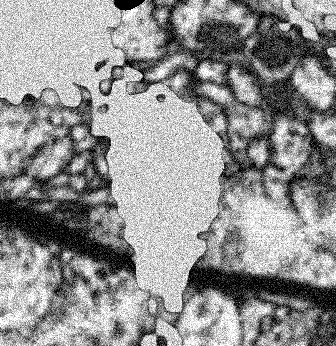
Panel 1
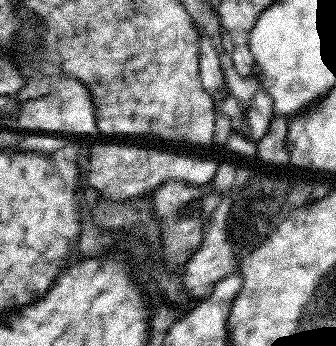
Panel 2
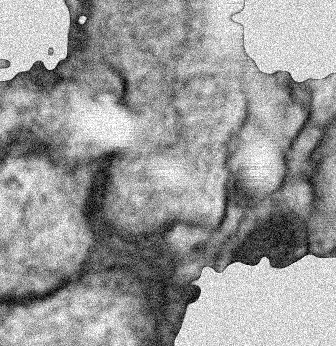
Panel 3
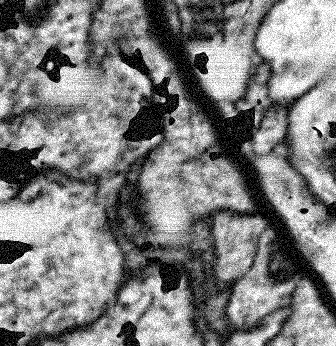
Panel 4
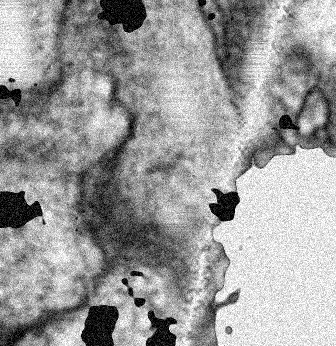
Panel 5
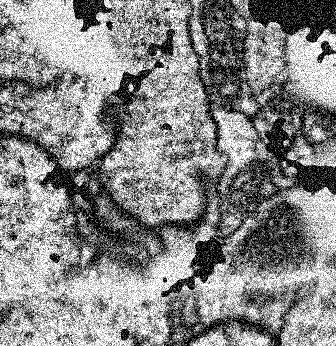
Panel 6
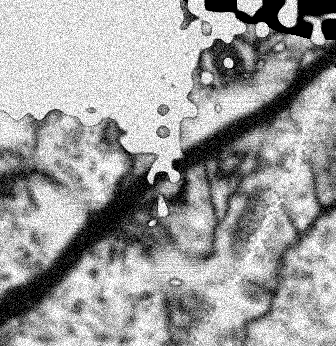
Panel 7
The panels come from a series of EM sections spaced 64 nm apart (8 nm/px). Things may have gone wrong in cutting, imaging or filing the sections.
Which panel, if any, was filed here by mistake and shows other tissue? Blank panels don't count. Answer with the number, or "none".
1

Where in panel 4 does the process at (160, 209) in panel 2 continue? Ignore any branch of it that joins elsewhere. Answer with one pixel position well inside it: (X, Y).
(238, 239)

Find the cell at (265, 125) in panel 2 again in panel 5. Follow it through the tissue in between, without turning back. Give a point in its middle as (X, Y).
(290, 90)

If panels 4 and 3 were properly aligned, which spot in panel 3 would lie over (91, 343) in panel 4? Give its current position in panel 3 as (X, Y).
(48, 312)

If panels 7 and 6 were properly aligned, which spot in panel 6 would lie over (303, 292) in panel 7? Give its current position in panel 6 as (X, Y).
(318, 326)

